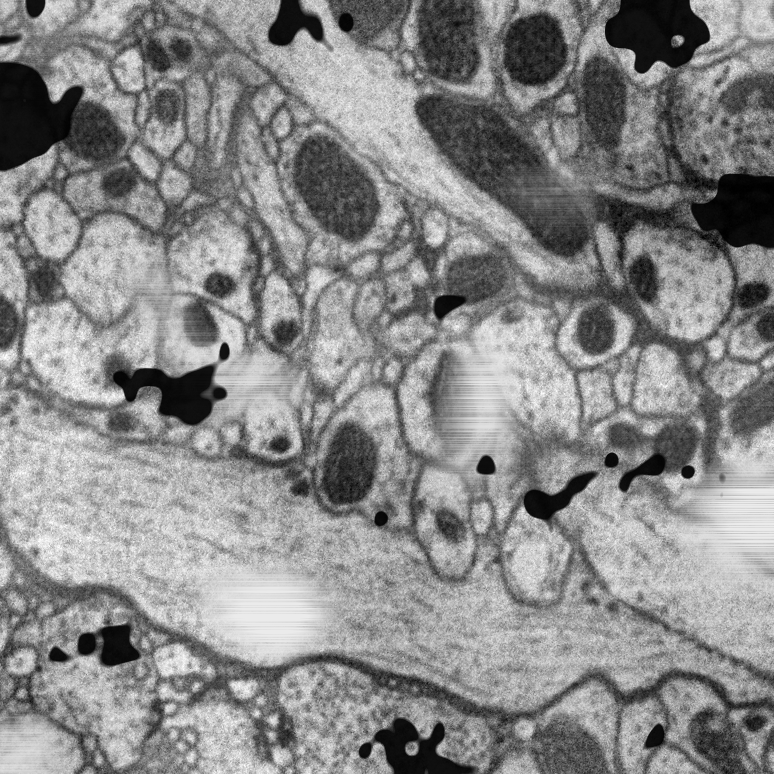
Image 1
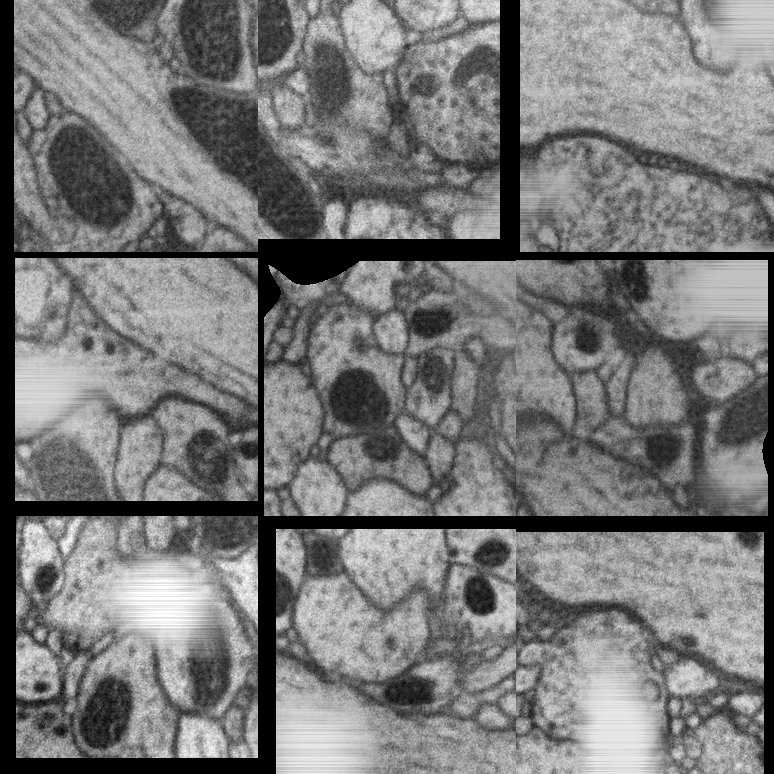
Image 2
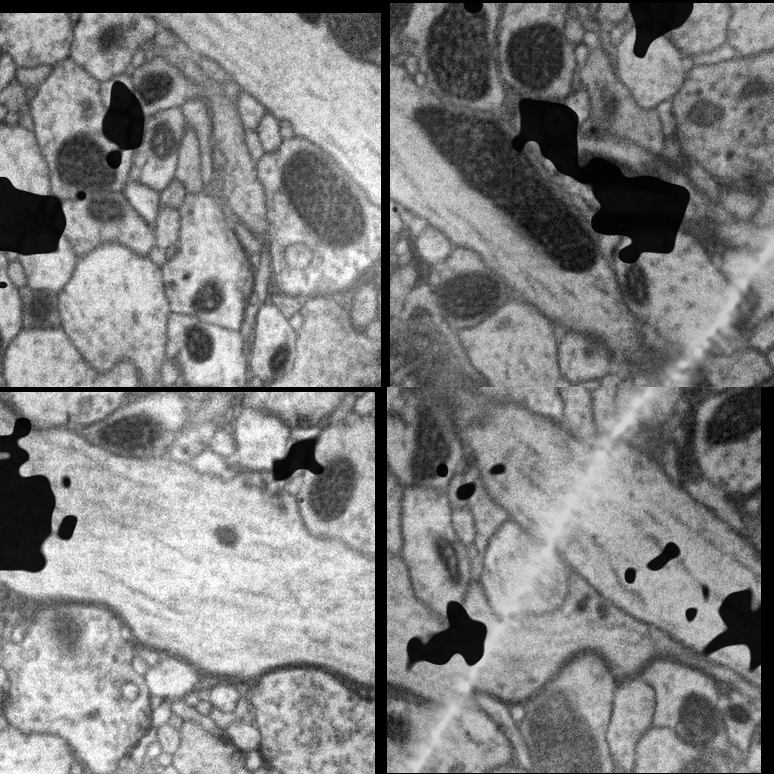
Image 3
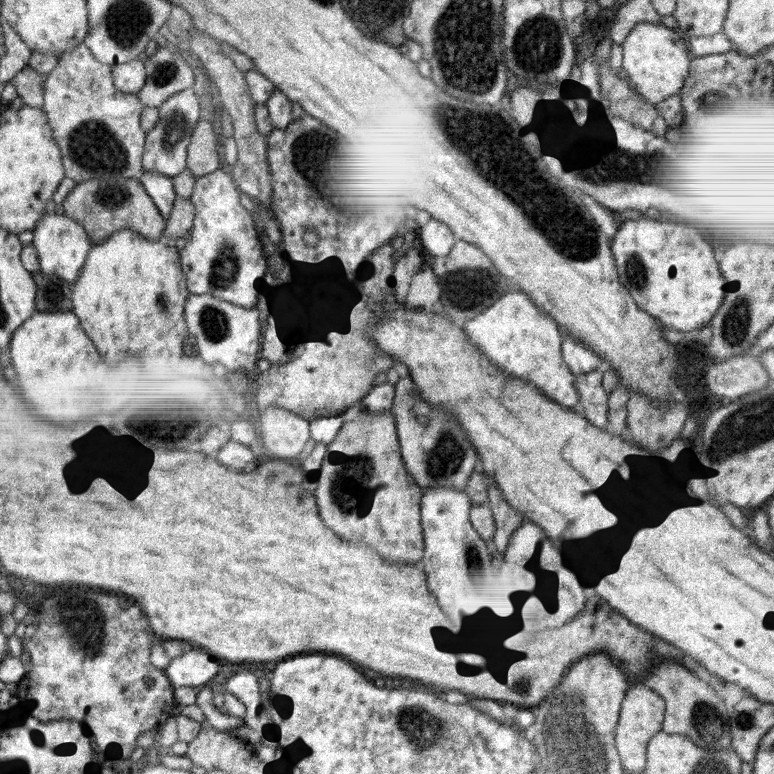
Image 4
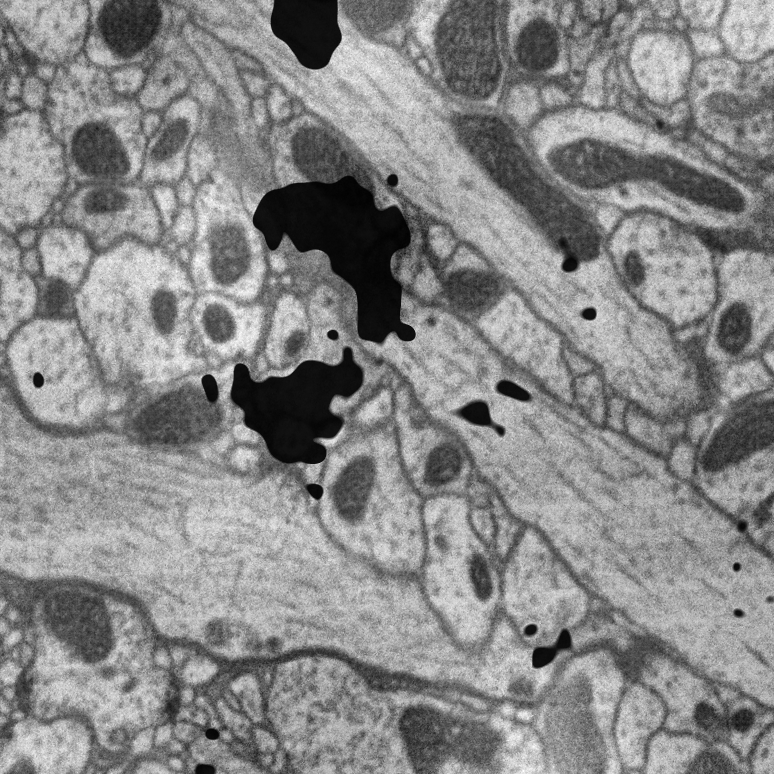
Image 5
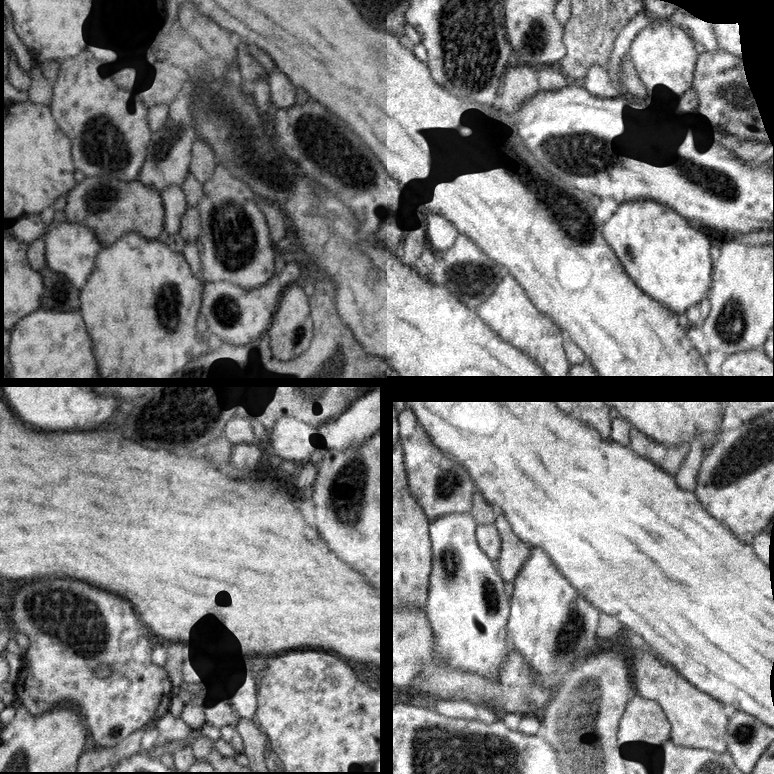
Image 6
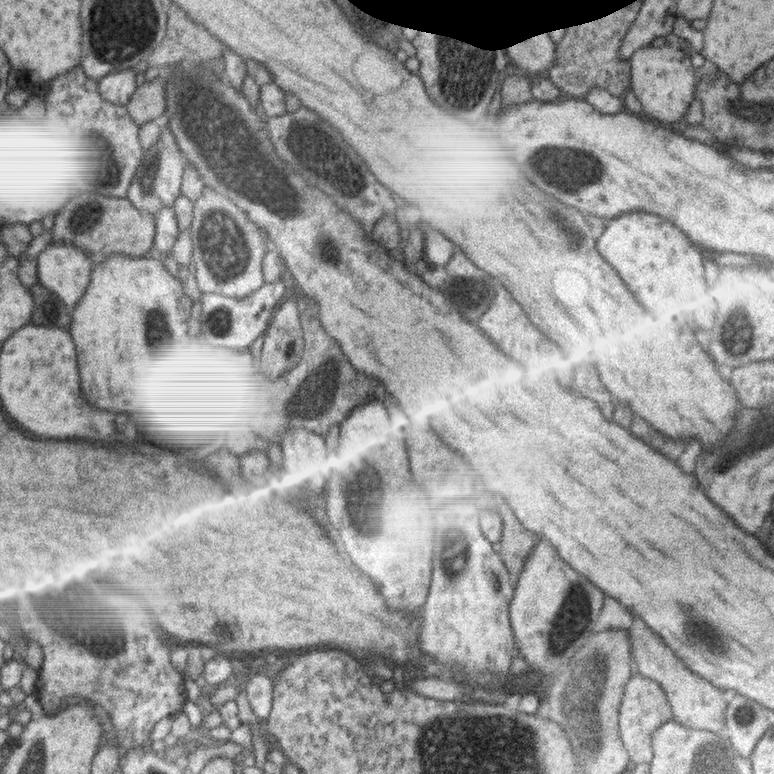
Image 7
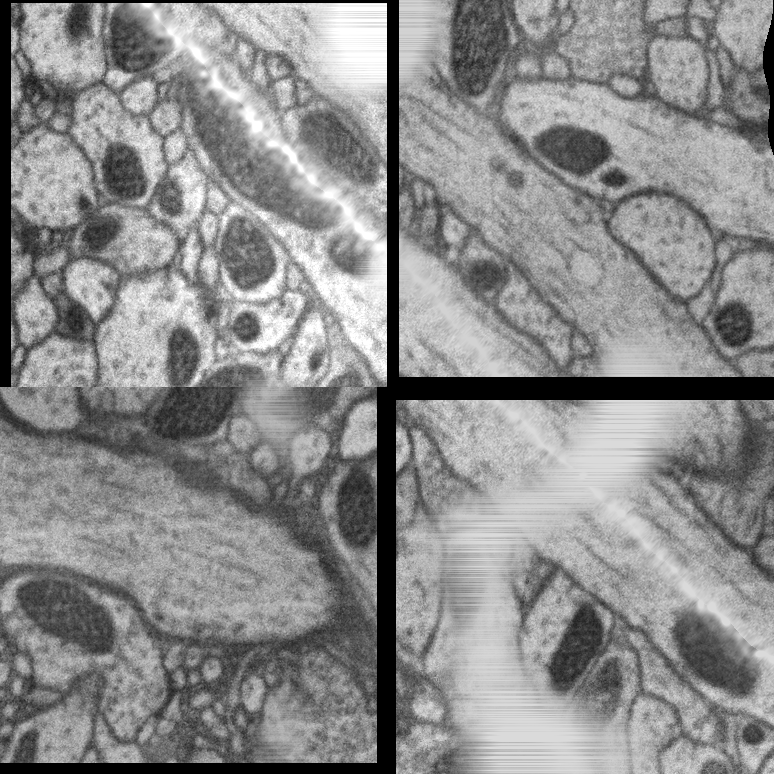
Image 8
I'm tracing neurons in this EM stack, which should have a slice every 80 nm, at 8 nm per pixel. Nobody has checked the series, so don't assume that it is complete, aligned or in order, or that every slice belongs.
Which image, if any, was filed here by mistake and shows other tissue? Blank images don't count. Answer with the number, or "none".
none

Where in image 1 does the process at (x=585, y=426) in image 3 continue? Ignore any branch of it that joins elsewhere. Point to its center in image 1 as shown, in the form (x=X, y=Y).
(x=595, y=386)

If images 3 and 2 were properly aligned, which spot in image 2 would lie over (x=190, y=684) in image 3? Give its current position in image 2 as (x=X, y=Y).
(x=714, y=688)

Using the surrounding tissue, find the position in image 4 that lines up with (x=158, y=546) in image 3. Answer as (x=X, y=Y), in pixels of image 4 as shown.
(x=176, y=535)

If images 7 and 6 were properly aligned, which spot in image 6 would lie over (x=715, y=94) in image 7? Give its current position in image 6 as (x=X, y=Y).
(x=721, y=81)

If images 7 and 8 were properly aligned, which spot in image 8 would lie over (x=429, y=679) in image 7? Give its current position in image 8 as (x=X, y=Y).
(x=437, y=700)

